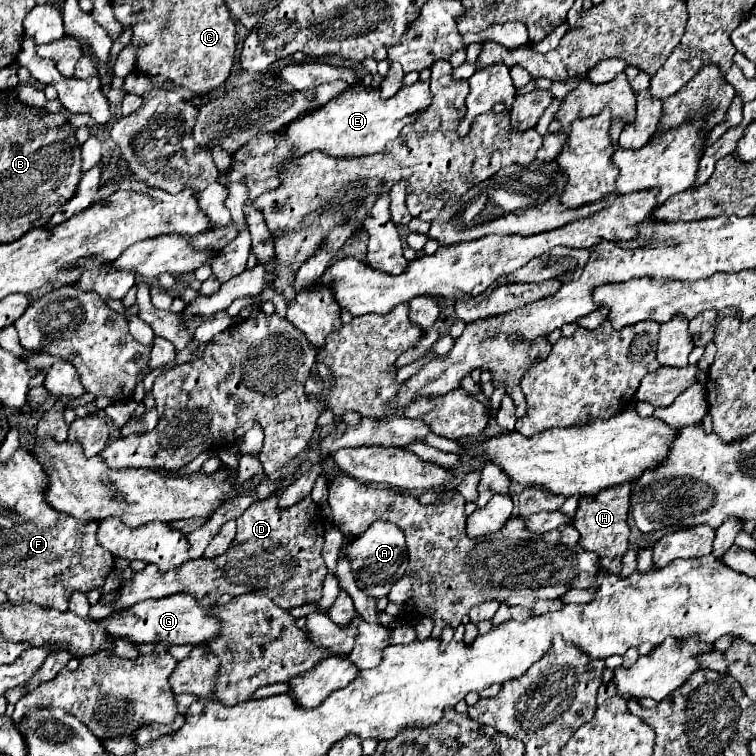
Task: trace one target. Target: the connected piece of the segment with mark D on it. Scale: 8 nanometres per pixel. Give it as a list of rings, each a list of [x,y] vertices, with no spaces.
[[[305,496],[289,508],[279,508],[277,498],[257,500],[237,518],[237,536],[231,546],[217,558],[197,558],[179,566],[179,570],[161,572],[155,564],[149,564],[143,572],[135,572],[131,580],[121,586],[121,598],[113,606],[95,604],[89,610],[91,620],[105,618],[119,606],[133,606],[147,598],[165,598],[171,594],[195,594],[203,606],[217,602],[221,594],[239,596],[243,592],[265,594],[279,608],[295,608],[321,600],[323,578],[327,566],[323,562],[323,534],[325,522],[319,504],[311,496]]]

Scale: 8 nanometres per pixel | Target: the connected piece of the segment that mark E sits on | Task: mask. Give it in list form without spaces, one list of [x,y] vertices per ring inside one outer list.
[[[415,82],[413,86],[401,88],[393,98],[381,100],[377,88],[353,86],[347,94],[333,98],[325,106],[293,120],[285,132],[283,140],[275,148],[275,168],[287,164],[293,156],[303,156],[311,150],[323,150],[331,156],[353,156],[353,154],[375,154],[383,152],[389,140],[395,140],[401,128],[415,120],[415,114],[423,106],[431,104],[429,82]]]

